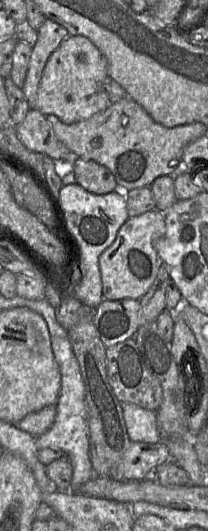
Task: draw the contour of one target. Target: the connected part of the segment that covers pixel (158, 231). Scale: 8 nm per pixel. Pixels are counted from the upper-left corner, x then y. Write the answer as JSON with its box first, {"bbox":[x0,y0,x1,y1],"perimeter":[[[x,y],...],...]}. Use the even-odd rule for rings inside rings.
{"bbox":[99,210,166,300],"perimeter":[[[151,210],[128,218],[120,227],[114,242],[99,256],[102,295],[105,300],[125,298],[139,300],[154,282],[160,263],[155,241],[166,232],[164,213]]]}

